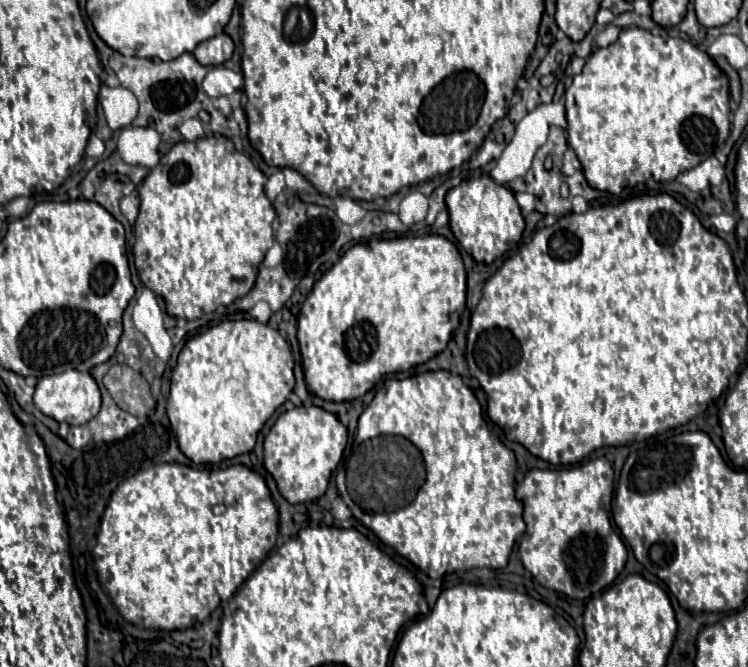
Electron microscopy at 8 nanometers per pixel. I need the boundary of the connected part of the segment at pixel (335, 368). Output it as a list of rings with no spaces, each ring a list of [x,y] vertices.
[[[426,234],[418,237],[397,236],[394,239],[379,239],[374,244],[359,242],[352,246],[312,288],[308,298],[304,300],[302,308],[297,316],[297,339],[300,342],[300,352],[302,352],[302,368],[304,368],[304,378],[306,386],[312,394],[316,394],[322,400],[332,400],[332,402],[344,402],[344,400],[354,400],[364,396],[382,376],[394,374],[394,372],[408,372],[414,366],[420,366],[440,354],[448,340],[452,338],[454,330],[458,328],[460,314],[466,308],[466,270],[462,256],[458,248],[448,242],[444,236],[438,234]]]

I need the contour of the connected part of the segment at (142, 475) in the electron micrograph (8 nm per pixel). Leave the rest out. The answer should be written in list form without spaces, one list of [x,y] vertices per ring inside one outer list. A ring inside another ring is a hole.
[[[158,464],[130,476],[128,480],[124,480],[124,484],[120,484],[120,488],[116,488],[116,492],[112,492],[108,508],[104,510],[104,516],[102,516],[100,532],[96,536],[98,544],[93,553],[98,576],[109,576],[104,587],[108,590],[116,608],[120,610],[120,614],[128,622],[144,628],[156,628],[156,630],[184,630],[204,622],[222,602],[232,598],[232,594],[240,588],[240,584],[260,566],[266,554],[274,548],[276,534],[278,534],[278,510],[270,498],[270,490],[264,478],[260,478],[256,472],[248,470],[246,466],[236,464],[230,468],[207,470],[190,468],[186,464]]]

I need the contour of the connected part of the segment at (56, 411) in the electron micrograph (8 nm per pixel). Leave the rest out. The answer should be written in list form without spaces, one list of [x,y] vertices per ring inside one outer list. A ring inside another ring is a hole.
[[[68,370],[62,374],[52,374],[52,376],[42,376],[36,384],[34,392],[34,406],[54,418],[56,422],[68,422],[70,426],[76,424],[86,424],[90,422],[102,406],[102,396],[96,380],[90,376],[90,372],[78,372],[78,370]]]

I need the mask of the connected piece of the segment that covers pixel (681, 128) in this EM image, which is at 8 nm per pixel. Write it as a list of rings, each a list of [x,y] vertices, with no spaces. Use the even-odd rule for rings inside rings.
[[[630,26],[624,28],[618,36],[618,40],[606,48],[598,48],[588,62],[584,64],[584,70],[580,74],[576,74],[572,78],[572,84],[566,94],[564,94],[566,119],[568,126],[568,146],[574,150],[580,164],[582,164],[582,172],[588,180],[588,184],[596,190],[604,190],[610,194],[620,194],[624,188],[628,186],[636,186],[640,182],[646,182],[648,178],[652,178],[654,182],[668,182],[668,180],[676,180],[678,174],[698,166],[700,162],[704,162],[706,158],[710,158],[718,148],[724,146],[724,140],[730,134],[730,106],[728,106],[728,78],[724,72],[720,72],[720,68],[714,64],[714,60],[702,52],[698,46],[694,46],[688,40],[682,38],[662,38],[662,36],[652,36],[648,30]]]

